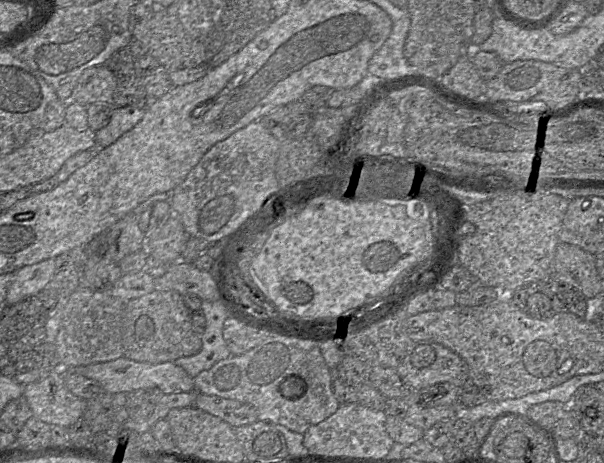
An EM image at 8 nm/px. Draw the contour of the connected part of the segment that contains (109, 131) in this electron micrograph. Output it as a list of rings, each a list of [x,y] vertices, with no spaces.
[[[133,106],[113,107],[108,125],[95,132],[96,147],[104,149],[112,145],[142,120],[145,111]]]

